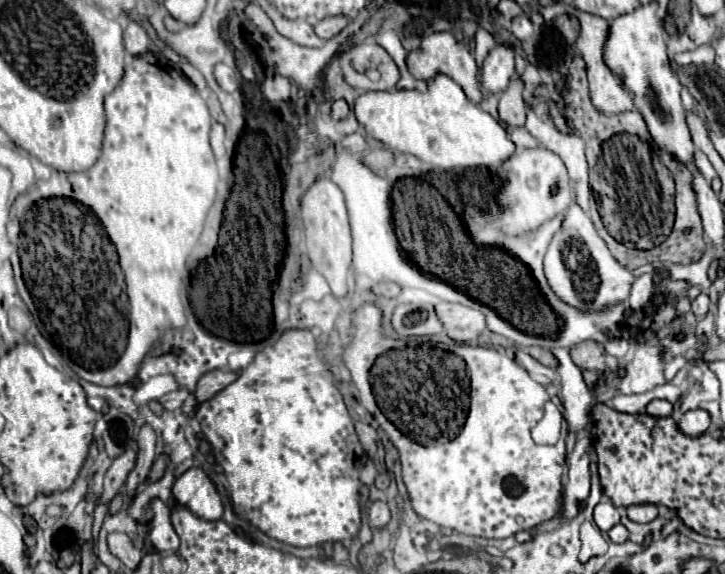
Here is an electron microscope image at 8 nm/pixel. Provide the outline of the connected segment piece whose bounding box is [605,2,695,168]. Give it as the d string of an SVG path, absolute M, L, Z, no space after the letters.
M657 2L637 8L637 12L629 16L619 16L611 20L609 38L605 44L605 62L615 74L623 74L623 82L631 92L635 106L645 116L649 132L657 146L671 152L685 166L693 168L693 152L695 146L689 136L689 128L685 124L685 112L681 106L681 82L669 68L669 56L663 40L663 24L657 18Z

